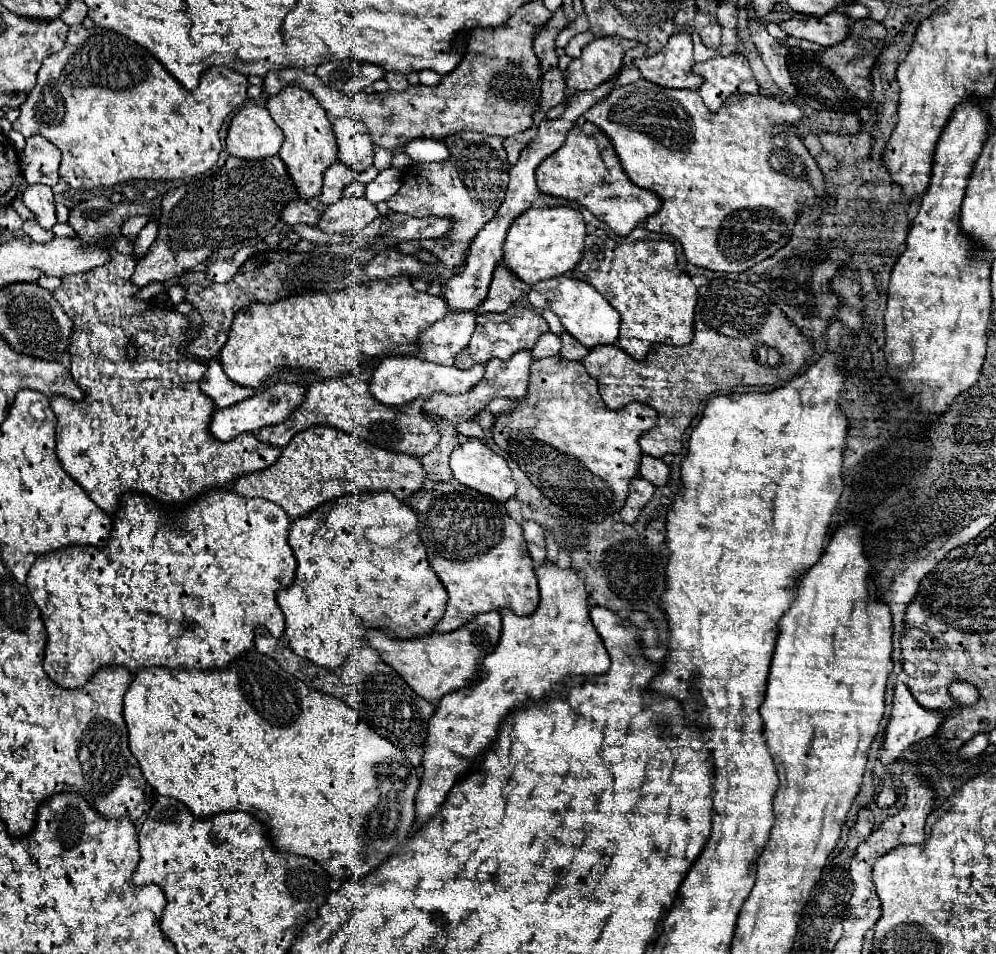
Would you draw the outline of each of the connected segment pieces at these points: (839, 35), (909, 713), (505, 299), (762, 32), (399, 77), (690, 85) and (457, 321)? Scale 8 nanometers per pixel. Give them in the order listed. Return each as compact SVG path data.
M830 11L826 17L806 17L806 19L786 19L778 23L788 37L800 37L814 41L818 45L830 47L846 39L850 21L842 11Z
M898 681L880 761L884 765L890 765L910 745L934 735L940 729L944 717L944 711L930 711L926 707L920 707L920 703L916 703L916 699L910 695L910 689Z
M504 263L494 269L490 291L486 301L480 305L480 311L506 311L520 295L528 293L530 287L522 283L514 273L508 271Z
M748 19L748 33L750 33L752 45L760 53L760 57L762 57L764 65L768 67L778 89L782 89L786 95L794 95L796 89L794 89L794 85L790 81L790 73L786 69L788 49L778 45L778 41L774 37L770 37L770 33L766 31L766 25L760 25L758 19Z
M386 71L384 79L388 81L388 85L390 85L392 91L402 91L402 89L408 89L408 85L410 85L408 79L406 79L406 75L396 73L396 71Z
M676 33L668 39L666 47L658 55L632 61L644 79L672 89L698 89L702 85L700 75L692 75L692 37L690 33Z
M474 311L448 313L418 337L416 357L438 365L454 365L458 351L470 341L476 323L474 319Z

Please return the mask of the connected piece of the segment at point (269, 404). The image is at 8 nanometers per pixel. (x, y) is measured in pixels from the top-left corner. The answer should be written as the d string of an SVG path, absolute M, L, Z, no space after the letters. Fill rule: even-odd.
M276 383L276 385L256 393L254 397L240 401L238 405L230 405L226 409L216 409L212 423L210 423L210 431L214 433L216 439L230 441L244 431L258 431L266 425L282 423L290 417L290 411L294 411L302 403L302 399L304 399L304 387L300 383Z

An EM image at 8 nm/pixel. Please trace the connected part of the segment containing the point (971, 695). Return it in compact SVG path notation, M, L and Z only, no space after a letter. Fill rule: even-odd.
M954 681L948 691L950 691L950 697L954 699L954 703L960 707L970 707L980 699L978 689L966 681Z

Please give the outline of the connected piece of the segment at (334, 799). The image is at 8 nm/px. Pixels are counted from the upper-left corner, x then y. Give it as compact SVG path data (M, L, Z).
M254 647L242 653L236 661L232 661L226 669L162 669L162 667L144 667L134 675L126 695L124 695L124 719L128 725L130 751L138 759L138 765L148 779L148 783L160 793L174 797L188 805L194 815L210 817L214 813L224 811L246 811L260 819L264 825L268 823L270 835L278 849L292 851L296 855L304 855L320 863L332 877L364 877L374 871L400 843L404 843L410 835L414 823L414 795L420 785L420 777L416 767L410 763L406 753L390 743L388 739L374 733L342 699L332 695L322 695L312 687L306 687L294 675L282 671L274 659L258 653Z

